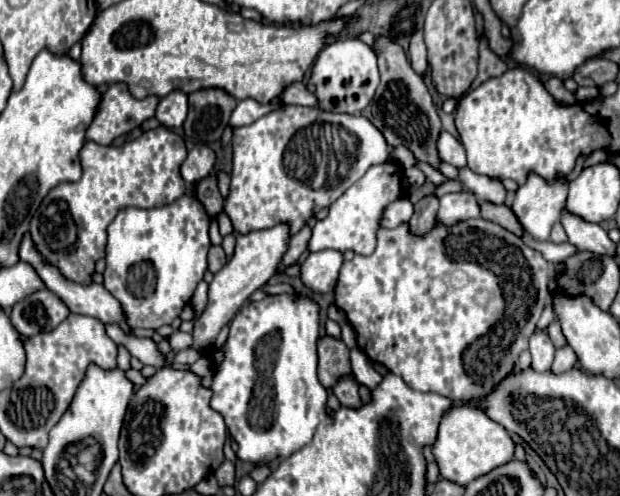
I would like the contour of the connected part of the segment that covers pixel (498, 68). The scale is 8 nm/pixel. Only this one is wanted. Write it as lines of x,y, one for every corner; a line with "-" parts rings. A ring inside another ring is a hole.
487,38
481,40
481,46
479,46
479,72
477,72
477,78
473,80
473,84
471,84
471,88
469,88
467,92
471,92
473,88
477,88
479,84
487,82
489,78
501,76
505,70
507,70
505,62
489,50
489,46
487,46

